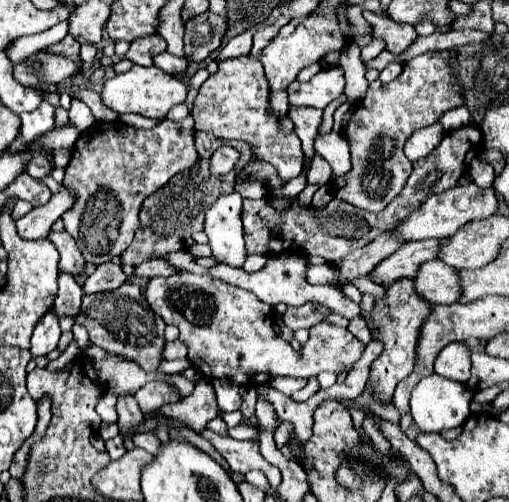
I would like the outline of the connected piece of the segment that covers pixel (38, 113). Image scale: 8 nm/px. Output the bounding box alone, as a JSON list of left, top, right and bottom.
[21,101,55,143]

